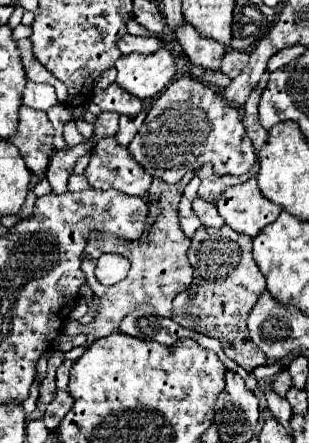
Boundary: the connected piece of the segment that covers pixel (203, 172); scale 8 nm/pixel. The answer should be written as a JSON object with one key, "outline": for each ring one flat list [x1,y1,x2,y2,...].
{"outline":[[204,164,198,170,198,176,202,180,200,190,198,190,198,196,204,198,204,200,208,200,208,202,216,202,218,200,218,194,222,194,224,188,234,186,234,184,242,184,244,180,254,178,254,170,248,172,248,174,244,174,244,176,222,176,222,178,218,178,218,176,214,176,212,166,210,164]]}

